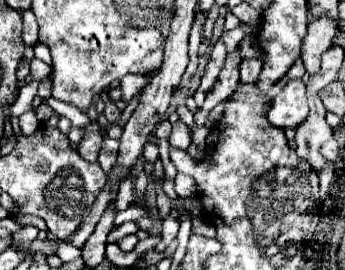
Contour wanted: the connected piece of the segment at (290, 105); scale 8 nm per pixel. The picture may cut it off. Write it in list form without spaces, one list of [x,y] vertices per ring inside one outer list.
[[[301,78],[289,80],[285,88],[273,98],[271,108],[267,112],[267,120],[277,128],[293,128],[299,126],[307,118],[307,94],[305,82]]]

